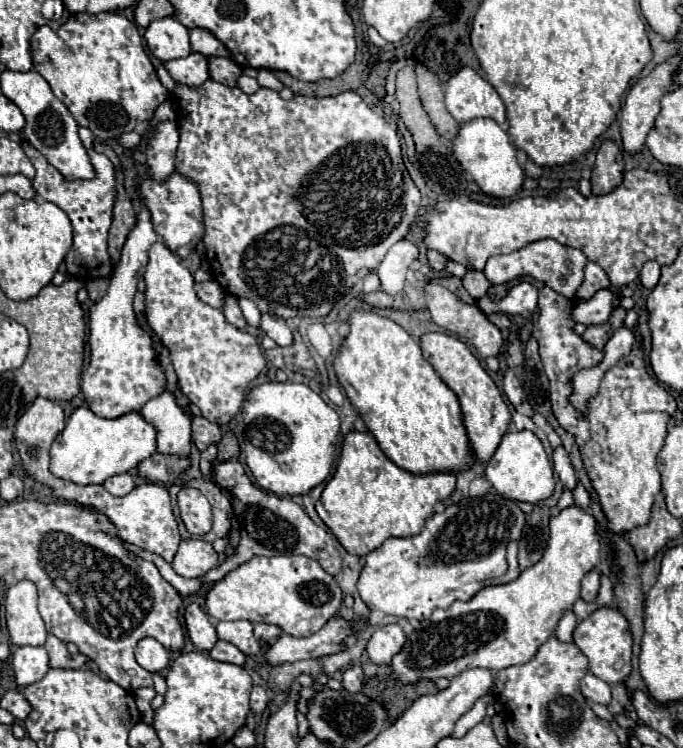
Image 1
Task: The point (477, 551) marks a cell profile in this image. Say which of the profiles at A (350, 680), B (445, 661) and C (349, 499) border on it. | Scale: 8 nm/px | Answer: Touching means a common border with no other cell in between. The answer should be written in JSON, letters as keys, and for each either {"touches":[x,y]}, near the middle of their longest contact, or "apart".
{"A":"apart","B":{"touches":[471,598]},"C":{"touches":[401,536]}}

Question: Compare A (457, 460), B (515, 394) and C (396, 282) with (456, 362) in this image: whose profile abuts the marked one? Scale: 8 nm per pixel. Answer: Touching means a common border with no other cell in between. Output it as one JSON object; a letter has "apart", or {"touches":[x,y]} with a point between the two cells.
{"A":{"touches":[454,394]},"B":{"touches":[501,391]},"C":"apart"}

